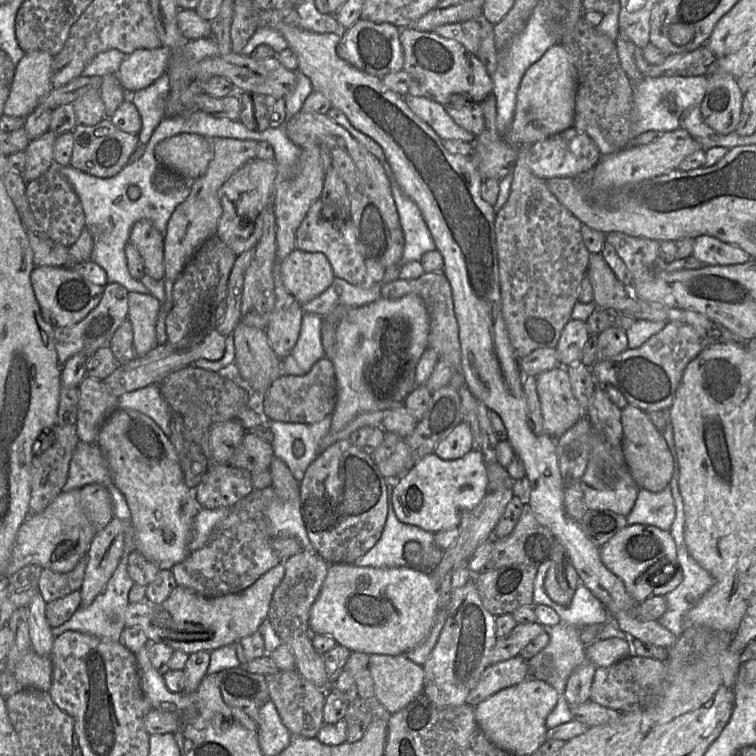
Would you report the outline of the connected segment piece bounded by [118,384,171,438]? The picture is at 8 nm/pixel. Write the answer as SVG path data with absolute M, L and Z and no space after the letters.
M156 384L118 396L119 408L136 410L152 419L169 438L171 412Z

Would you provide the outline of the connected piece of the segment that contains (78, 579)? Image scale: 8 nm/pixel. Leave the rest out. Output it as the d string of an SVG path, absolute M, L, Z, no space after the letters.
M86 558L68 573L57 573L43 568L38 582L38 592L46 603L80 591L86 568Z

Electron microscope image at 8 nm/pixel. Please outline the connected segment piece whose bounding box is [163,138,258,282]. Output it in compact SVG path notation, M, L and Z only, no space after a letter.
M208 138L213 156L203 175L189 184L189 196L173 211L163 234L164 279L176 280L187 261L209 238L215 236L217 222L222 213L219 191L225 181L240 167L254 159L258 141L253 139Z

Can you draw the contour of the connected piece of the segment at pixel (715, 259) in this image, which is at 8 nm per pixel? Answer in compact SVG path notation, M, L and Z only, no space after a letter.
M708 235L694 239L692 256L705 266L744 264L753 259L739 247Z

